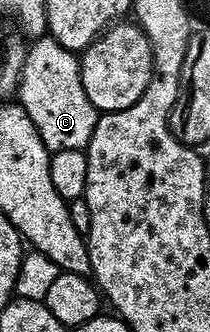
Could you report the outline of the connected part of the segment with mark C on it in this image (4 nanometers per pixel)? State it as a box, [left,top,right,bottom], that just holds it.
[17,34,101,152]

